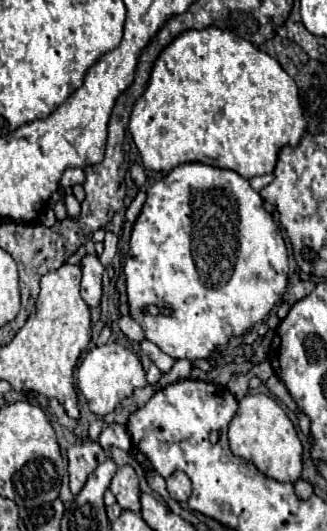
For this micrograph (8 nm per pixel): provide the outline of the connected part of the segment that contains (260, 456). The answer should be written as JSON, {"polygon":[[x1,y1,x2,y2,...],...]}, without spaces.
{"polygon":[[256,393,256,395,246,395,240,405,236,415,230,421,228,427,228,439,230,439,230,449,234,455,254,463,258,471,262,471,266,477,272,477,276,481,284,483,294,483,300,479,302,473,302,443,298,439,298,433,284,413,284,409,268,395]]}

